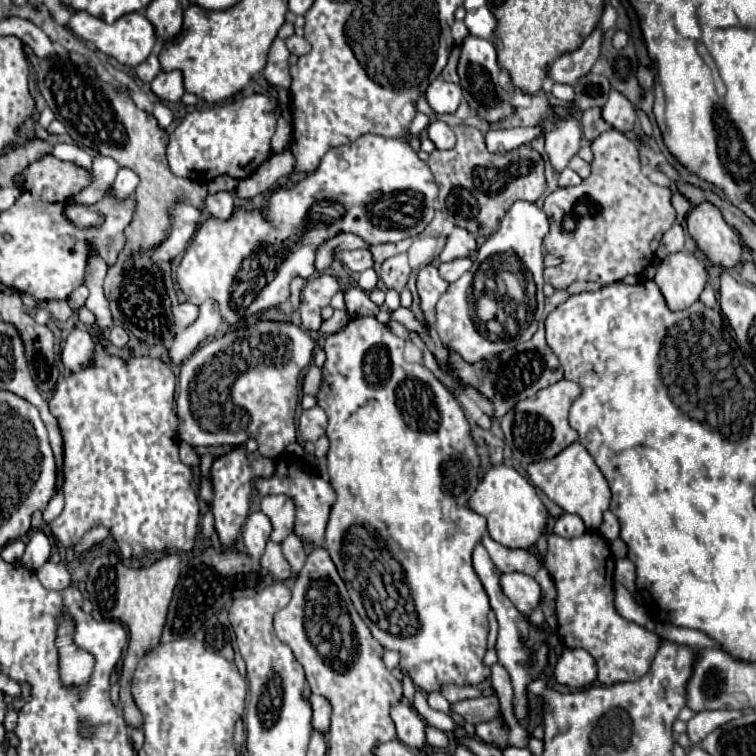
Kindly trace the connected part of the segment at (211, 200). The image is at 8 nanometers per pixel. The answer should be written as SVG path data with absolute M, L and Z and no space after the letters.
M217 192L217 194L209 194L205 198L205 206L203 206L213 218L219 220L227 220L233 214L233 196L229 192Z

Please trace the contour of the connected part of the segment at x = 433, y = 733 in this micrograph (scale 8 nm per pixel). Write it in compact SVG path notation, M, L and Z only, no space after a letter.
M427 724L425 734L427 734L427 742L429 742L433 748L439 748L439 750L441 750L441 748L447 748L447 746L449 746L449 738L447 738L447 734L445 734L443 730Z

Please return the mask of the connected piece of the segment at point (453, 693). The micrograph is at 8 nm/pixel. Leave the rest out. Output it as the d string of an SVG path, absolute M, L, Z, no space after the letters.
M443 686L441 694L449 702L459 702L459 700L465 700L465 698L479 698L479 696L483 696L483 692L479 688L473 688L473 686Z

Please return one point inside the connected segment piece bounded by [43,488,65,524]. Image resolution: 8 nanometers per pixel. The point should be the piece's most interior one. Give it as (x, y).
(57, 503)

